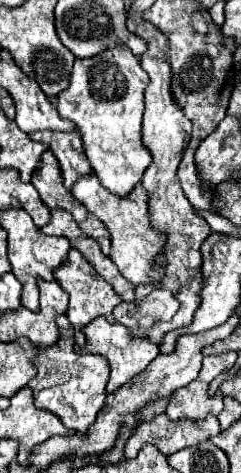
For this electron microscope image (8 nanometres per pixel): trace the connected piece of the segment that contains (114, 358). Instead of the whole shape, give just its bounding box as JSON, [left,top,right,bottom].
[75,317,159,393]

